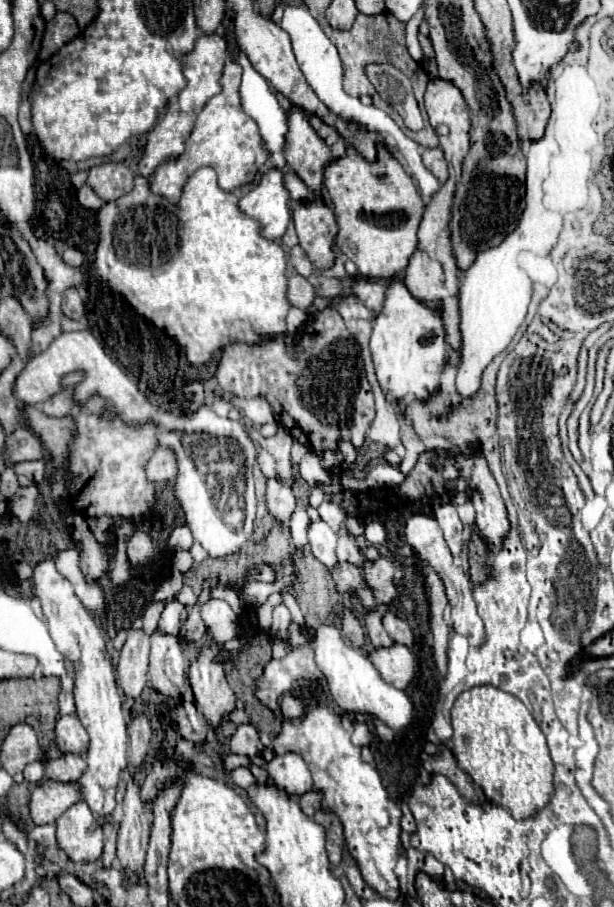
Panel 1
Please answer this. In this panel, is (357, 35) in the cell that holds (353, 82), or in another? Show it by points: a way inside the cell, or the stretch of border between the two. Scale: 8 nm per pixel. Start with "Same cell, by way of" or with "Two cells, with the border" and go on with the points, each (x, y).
Same cell, by way of (358, 59)

